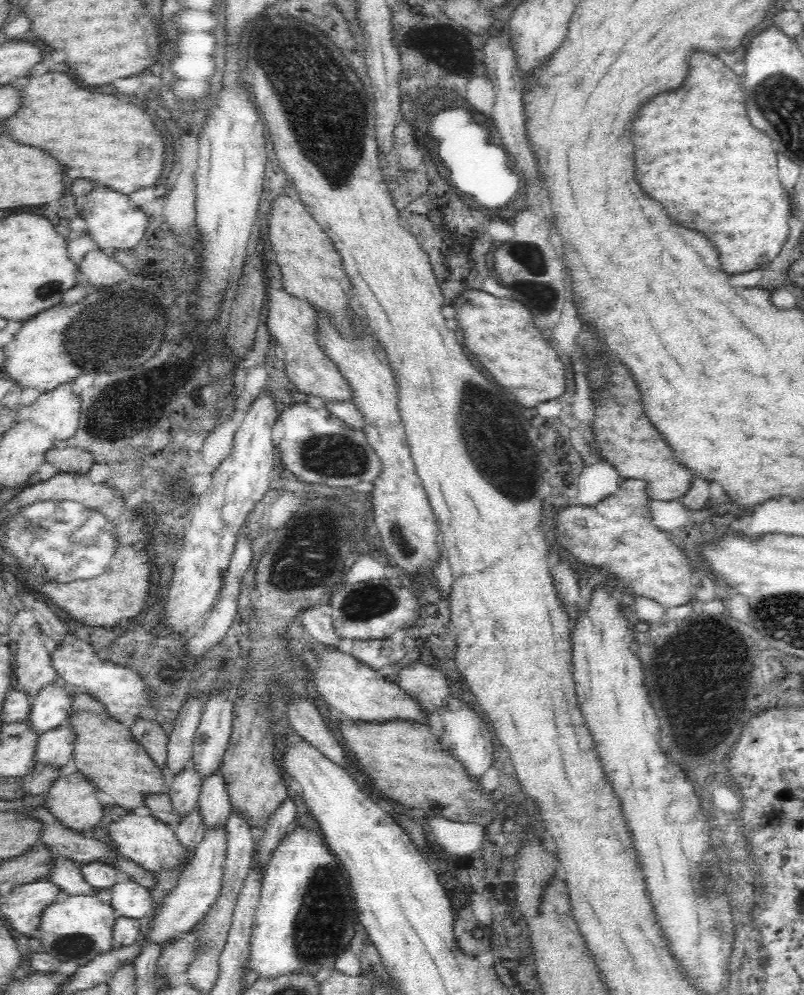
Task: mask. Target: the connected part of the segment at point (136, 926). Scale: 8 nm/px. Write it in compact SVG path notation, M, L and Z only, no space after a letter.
M68 895L59 897L42 910L40 924L33 936L40 940L40 951L60 960L59 971L72 976L78 968L94 961L94 958L137 943L140 940L140 924L138 919L116 918L105 896Z

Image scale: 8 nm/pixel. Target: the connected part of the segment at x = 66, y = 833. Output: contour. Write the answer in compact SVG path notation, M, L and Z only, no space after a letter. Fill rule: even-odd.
M42 805L34 806L32 808L25 808L23 806L15 807L9 811L16 811L17 814L22 814L25 818L38 820L42 824L41 836L39 837L38 842L43 846L46 846L52 856L70 859L77 865L85 865L90 862L101 861L107 865L114 866L116 869L119 868L124 874L127 874L133 882L139 883L141 886L147 887L148 889L155 886L156 881L153 874L147 874L147 872L140 868L140 866L136 865L134 861L117 856L117 854L112 852L104 842L94 840L89 834L77 834L76 832L73 832L73 830L65 828L60 822L58 822L58 820L56 820L56 818L54 818L51 812Z

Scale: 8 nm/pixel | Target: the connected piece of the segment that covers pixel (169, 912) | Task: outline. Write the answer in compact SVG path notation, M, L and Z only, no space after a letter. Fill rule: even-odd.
M210 829L204 834L204 840L196 850L196 856L187 864L184 874L180 876L178 886L170 892L164 899L161 907L153 916L153 925L151 926L151 939L156 943L162 944L176 934L182 932L190 933L192 926L202 919L202 916L208 912L208 908L214 904L216 896L220 893L222 881L222 864L226 857L227 839L225 829Z

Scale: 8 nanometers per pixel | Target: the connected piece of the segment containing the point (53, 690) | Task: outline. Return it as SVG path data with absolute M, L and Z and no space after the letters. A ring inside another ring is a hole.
M56 683L42 687L42 690L32 699L26 725L36 735L50 732L60 725L68 725L70 718L70 688L64 689Z

